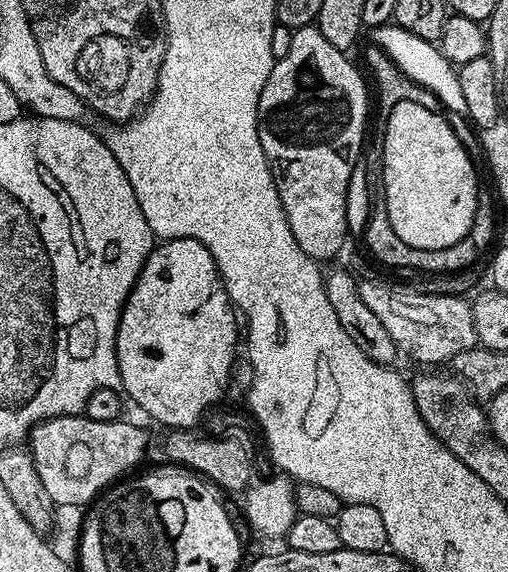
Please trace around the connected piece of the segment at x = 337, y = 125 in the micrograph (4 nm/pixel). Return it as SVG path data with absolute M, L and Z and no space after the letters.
M317 26L296 28L293 34L288 54L274 61L268 82L264 82L258 103L258 133L288 218L288 226L292 226L292 236L300 242L300 250L304 250L304 254L325 262L346 244L346 195L350 192L350 179L362 152L366 115L370 112L370 104L372 108L372 96L366 93L368 80L363 69L359 65L358 69L343 49L332 46Z

